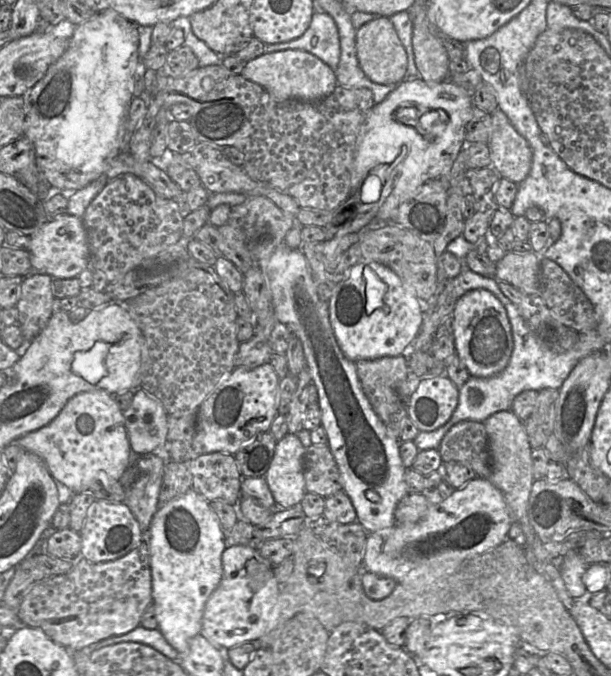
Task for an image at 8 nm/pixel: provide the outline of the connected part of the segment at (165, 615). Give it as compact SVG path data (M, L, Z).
M194 489L158 508L149 528L152 597L158 620L158 629L179 652L187 653L189 641L201 633L205 605L222 579L222 554L226 549L226 533L221 527L210 502Z

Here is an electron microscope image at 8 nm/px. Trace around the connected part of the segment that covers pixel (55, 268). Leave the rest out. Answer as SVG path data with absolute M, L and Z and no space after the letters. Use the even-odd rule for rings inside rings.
M63 214L48 220L30 237L28 246L32 269L45 273L52 278L74 278L90 267L90 248L83 219L74 215Z

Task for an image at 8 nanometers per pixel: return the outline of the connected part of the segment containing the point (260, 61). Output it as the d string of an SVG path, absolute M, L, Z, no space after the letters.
M299 50L265 53L246 63L240 75L261 86L277 101L318 102L331 95L338 85L336 74L328 65Z

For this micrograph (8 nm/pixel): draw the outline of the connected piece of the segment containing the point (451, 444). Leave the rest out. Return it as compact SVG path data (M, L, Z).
M466 420L453 425L444 435L438 451L443 463L459 462L471 468L480 478L489 478L491 475L489 440L483 422Z

